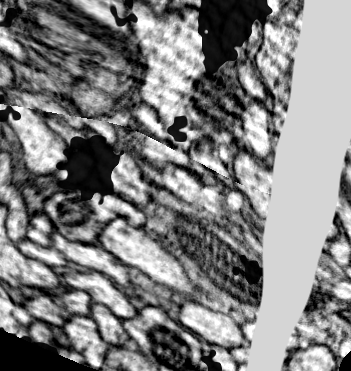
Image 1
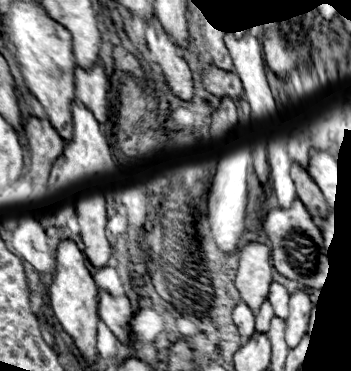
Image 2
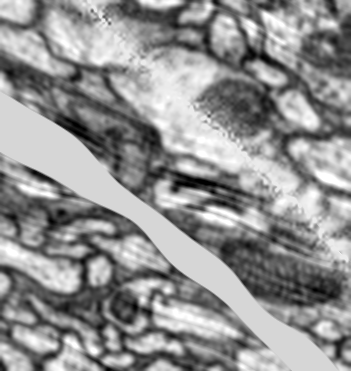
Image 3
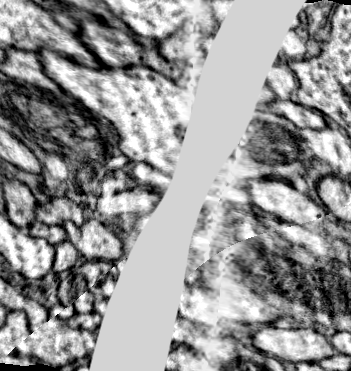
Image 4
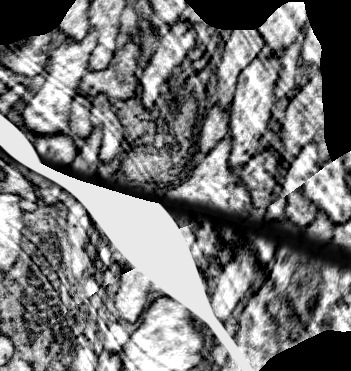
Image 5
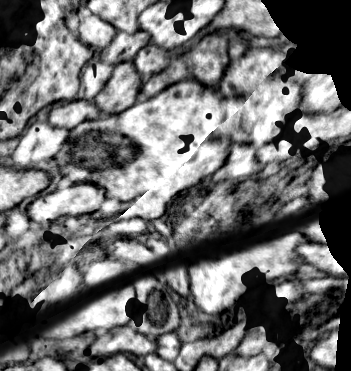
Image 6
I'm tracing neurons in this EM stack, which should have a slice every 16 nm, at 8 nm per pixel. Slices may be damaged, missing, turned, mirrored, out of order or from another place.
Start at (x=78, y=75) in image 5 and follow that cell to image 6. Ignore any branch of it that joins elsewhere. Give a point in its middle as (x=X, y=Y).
(x=210, y=286)

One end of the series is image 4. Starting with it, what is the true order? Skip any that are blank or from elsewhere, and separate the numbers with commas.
4, 6, 2, 3, 1, 5

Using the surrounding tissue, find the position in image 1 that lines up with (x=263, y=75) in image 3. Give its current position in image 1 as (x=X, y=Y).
(x=245, y=80)

